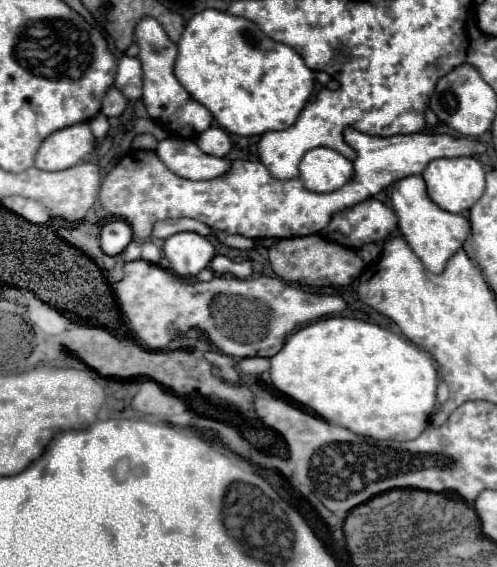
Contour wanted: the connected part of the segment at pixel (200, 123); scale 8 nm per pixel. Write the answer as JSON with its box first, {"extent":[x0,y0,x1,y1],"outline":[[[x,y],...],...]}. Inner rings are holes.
{"extent":[134,17,212,139],"outline":[[[144,17],[136,25],[134,41],[140,47],[138,59],[142,63],[144,71],[144,105],[148,115],[158,121],[162,129],[166,129],[170,135],[182,137],[182,139],[196,139],[202,131],[206,131],[212,125],[212,115],[210,111],[200,105],[196,99],[190,97],[190,93],[180,85],[180,81],[174,75],[174,63],[176,63],[176,53],[178,47],[170,41],[170,37],[164,33],[160,23],[152,17]]]}

